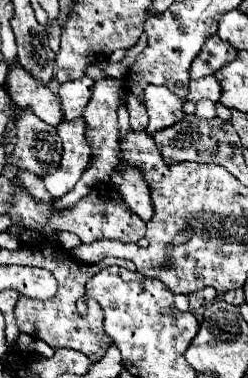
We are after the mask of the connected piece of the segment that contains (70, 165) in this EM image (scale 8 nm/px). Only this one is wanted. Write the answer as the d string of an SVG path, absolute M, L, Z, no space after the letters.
M65 119L57 127L57 133L63 141L61 165L55 173L43 177L43 183L53 197L63 197L65 193L69 193L73 189L73 185L79 181L81 173L87 169L91 151L89 151L89 143L83 139L83 133L85 133L83 119L73 119L73 121Z

